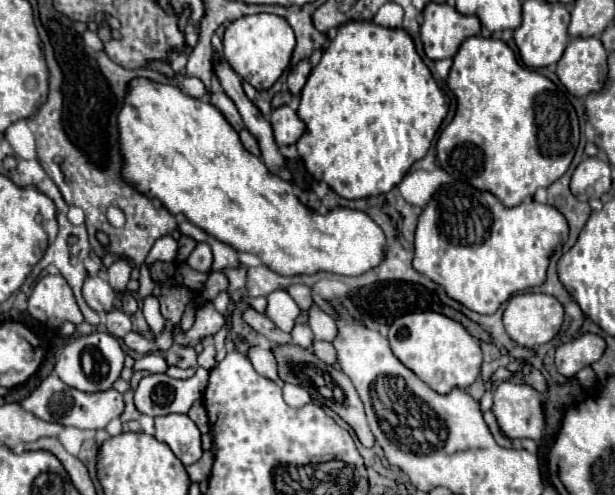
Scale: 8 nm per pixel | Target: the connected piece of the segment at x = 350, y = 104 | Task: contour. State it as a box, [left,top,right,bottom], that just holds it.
[297,21,449,199]

